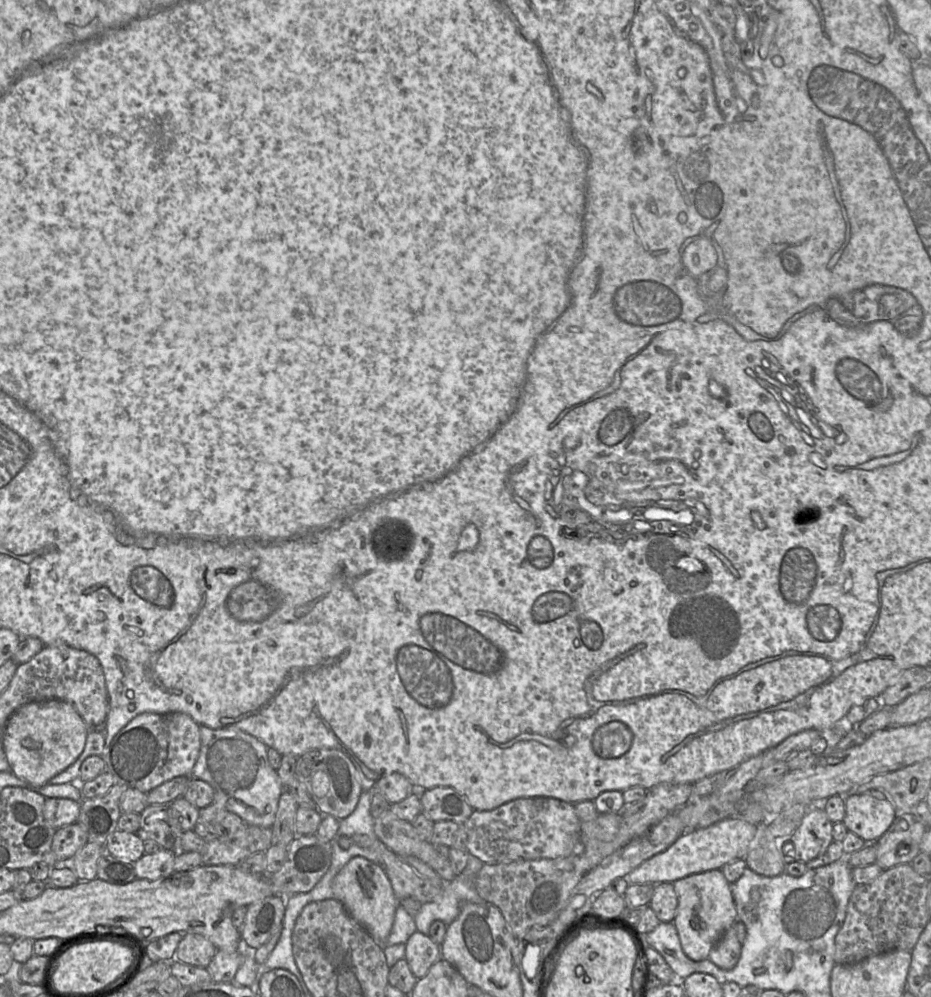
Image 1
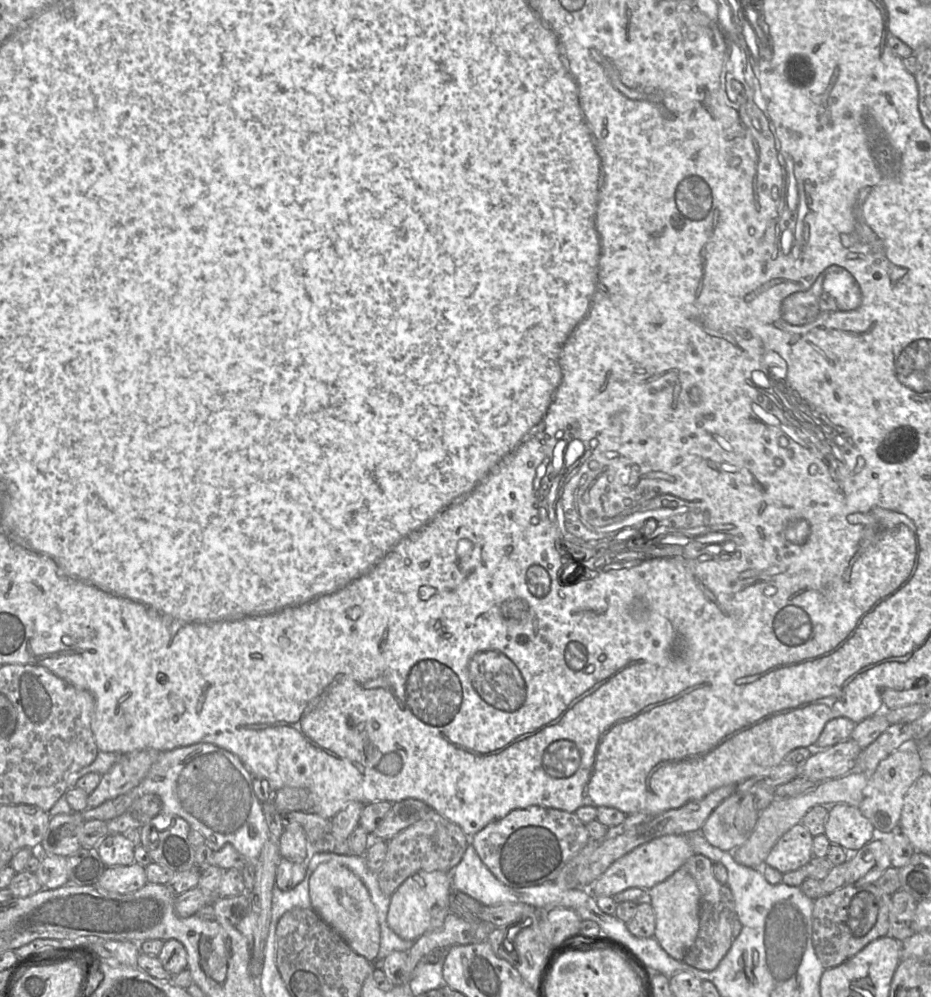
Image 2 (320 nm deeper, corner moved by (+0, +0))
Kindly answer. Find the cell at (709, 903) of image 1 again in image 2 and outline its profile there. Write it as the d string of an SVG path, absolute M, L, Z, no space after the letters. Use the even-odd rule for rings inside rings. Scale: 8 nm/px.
M680 867L670 877L654 885L646 893L656 917L654 938L674 959L682 961L694 944L699 931L700 891L694 878L684 867Z

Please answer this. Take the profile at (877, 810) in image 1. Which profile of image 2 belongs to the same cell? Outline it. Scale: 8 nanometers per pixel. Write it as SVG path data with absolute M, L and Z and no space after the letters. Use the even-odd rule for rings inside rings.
M837 803L829 807L824 834L832 844L854 853L873 839L874 829L871 821L858 808Z

